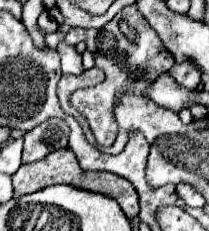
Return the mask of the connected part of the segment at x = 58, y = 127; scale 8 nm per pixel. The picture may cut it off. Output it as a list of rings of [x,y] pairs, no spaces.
[[[51,118],[51,120],[43,122],[41,126],[37,126],[25,134],[23,164],[37,162],[53,150],[67,148],[67,140],[69,140],[69,126],[63,120]]]

